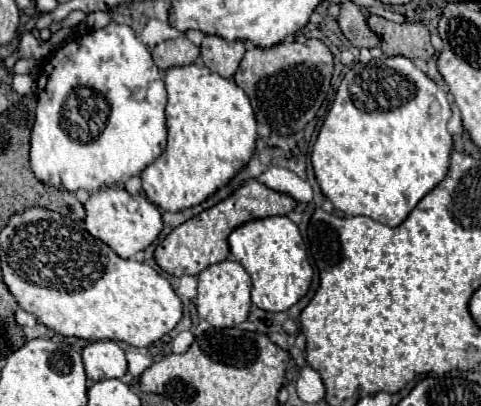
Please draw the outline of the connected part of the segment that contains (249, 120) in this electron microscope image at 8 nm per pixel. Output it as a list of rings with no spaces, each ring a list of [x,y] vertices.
[[[179,66],[165,74],[169,126],[167,148],[141,172],[145,196],[167,212],[197,206],[227,186],[233,176],[249,164],[257,144],[257,120],[247,94],[207,66]]]

